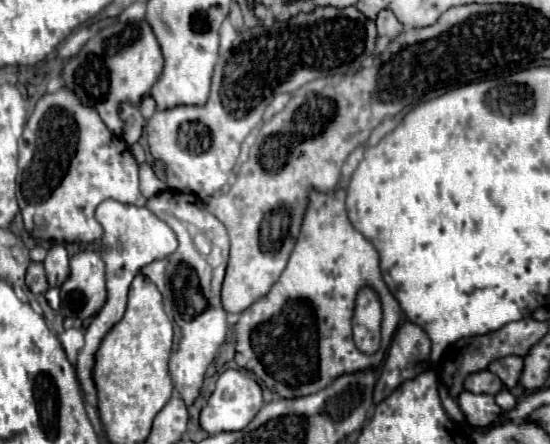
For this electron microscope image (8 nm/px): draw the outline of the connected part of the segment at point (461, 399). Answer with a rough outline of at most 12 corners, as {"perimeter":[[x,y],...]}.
{"perimeter":[[470,391],[458,405],[472,427],[492,425],[502,409],[492,395]]}

